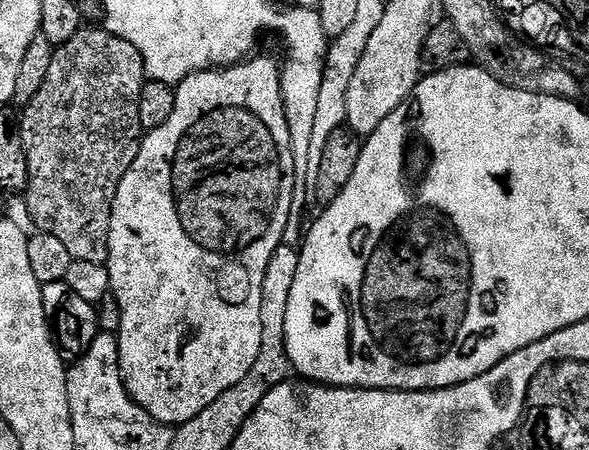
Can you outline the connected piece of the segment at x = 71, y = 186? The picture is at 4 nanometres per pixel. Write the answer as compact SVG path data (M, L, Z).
M83 26L79 30L79 34L75 34L75 38L71 38L71 42L60 45L54 51L51 58L51 70L47 70L47 78L43 82L43 86L39 86L39 94L35 94L35 98L31 98L31 102L24 105L23 111L20 113L23 146L29 167L29 187L25 189L23 199L25 199L26 206L29 207L29 216L37 223L36 227L40 231L55 234L55 238L59 238L59 242L63 242L63 246L67 246L67 254L71 254L73 260L99 262L100 264L105 264L108 261L113 199L119 190L119 182L123 182L123 174L127 174L127 170L131 170L131 162L135 162L141 149L143 129L139 122L139 98L146 82L143 54L139 54L139 50L135 50L135 46L131 46L131 42L111 34L103 26Z

